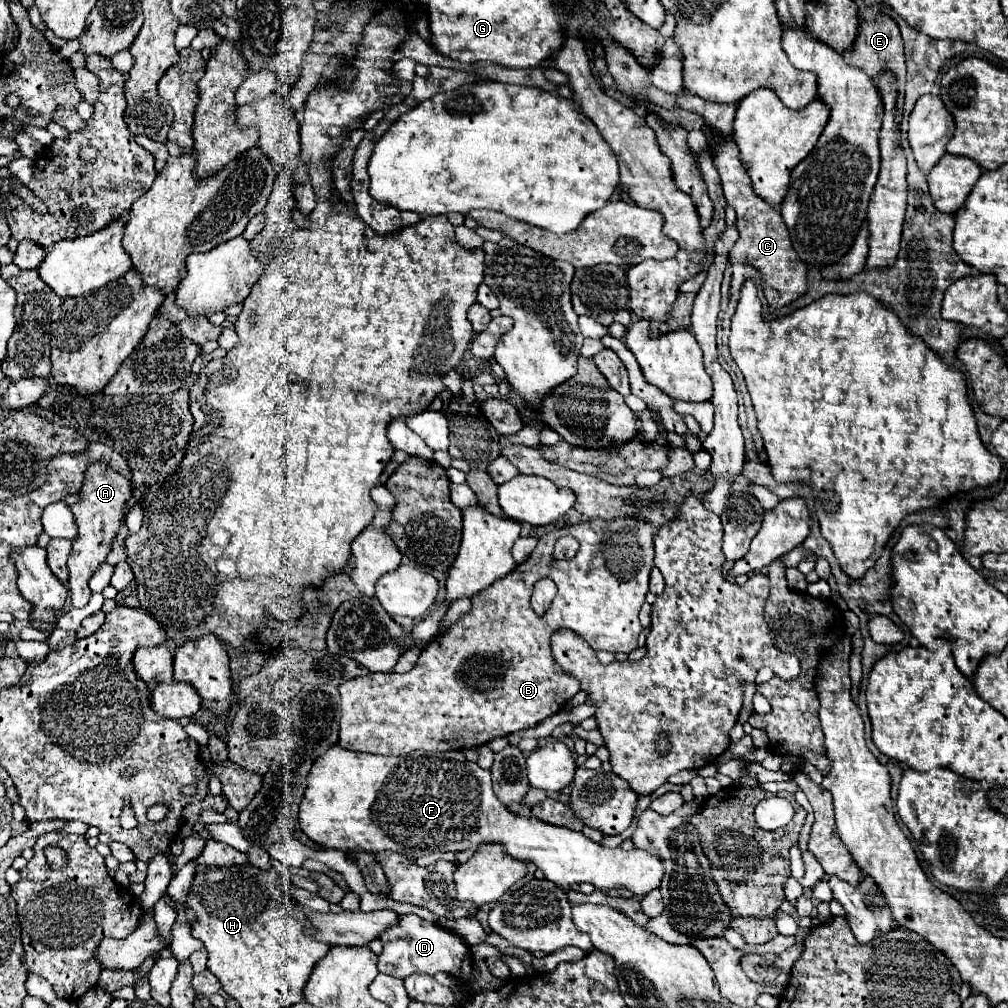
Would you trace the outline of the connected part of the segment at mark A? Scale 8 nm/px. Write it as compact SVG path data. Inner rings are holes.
M94 461L86 469L84 483L78 491L80 499L78 499L78 503L74 503L70 507L74 513L76 527L78 527L78 535L74 539L74 547L68 557L68 571L70 571L68 585L72 591L70 601L74 607L84 607L88 603L88 599L90 599L88 581L100 569L100 565L106 561L108 553L114 547L116 535L118 535L120 527L124 525L126 503L132 497L132 491L134 491L134 481L130 477L118 473L104 461Z

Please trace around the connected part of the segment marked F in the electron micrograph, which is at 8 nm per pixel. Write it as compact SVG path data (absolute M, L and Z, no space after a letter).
M332 745L322 757L318 757L308 773L308 787L300 803L300 829L318 845L340 849L340 851L396 851L408 859L418 859L434 851L466 851L488 843L498 843L504 851L540 869L546 879L560 887L572 887L580 883L592 883L596 889L630 889L634 895L646 895L650 889L660 887L664 873L658 857L632 849L604 847L578 831L566 827L546 825L534 817L520 817L506 809L496 793L492 791L490 771L480 769L468 761L460 751L438 751L438 753L410 753L408 757L384 757L374 753L350 751L342 745Z

